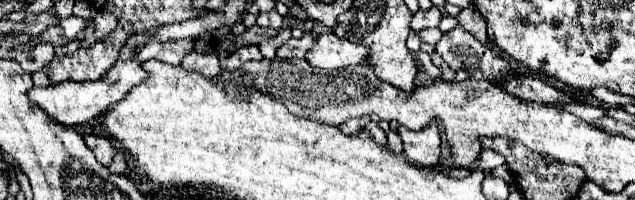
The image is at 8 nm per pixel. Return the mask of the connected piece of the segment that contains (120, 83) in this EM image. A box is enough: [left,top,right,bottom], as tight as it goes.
[27,37,145,127]

